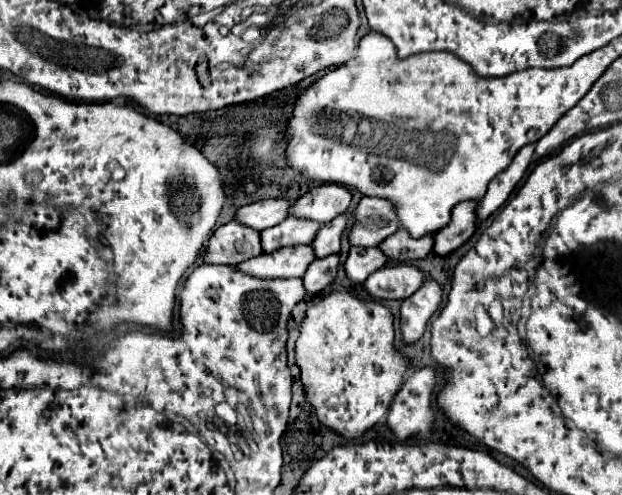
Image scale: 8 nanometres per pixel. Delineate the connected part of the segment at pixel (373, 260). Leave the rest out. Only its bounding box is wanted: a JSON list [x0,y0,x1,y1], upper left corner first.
[345,247,385,283]

